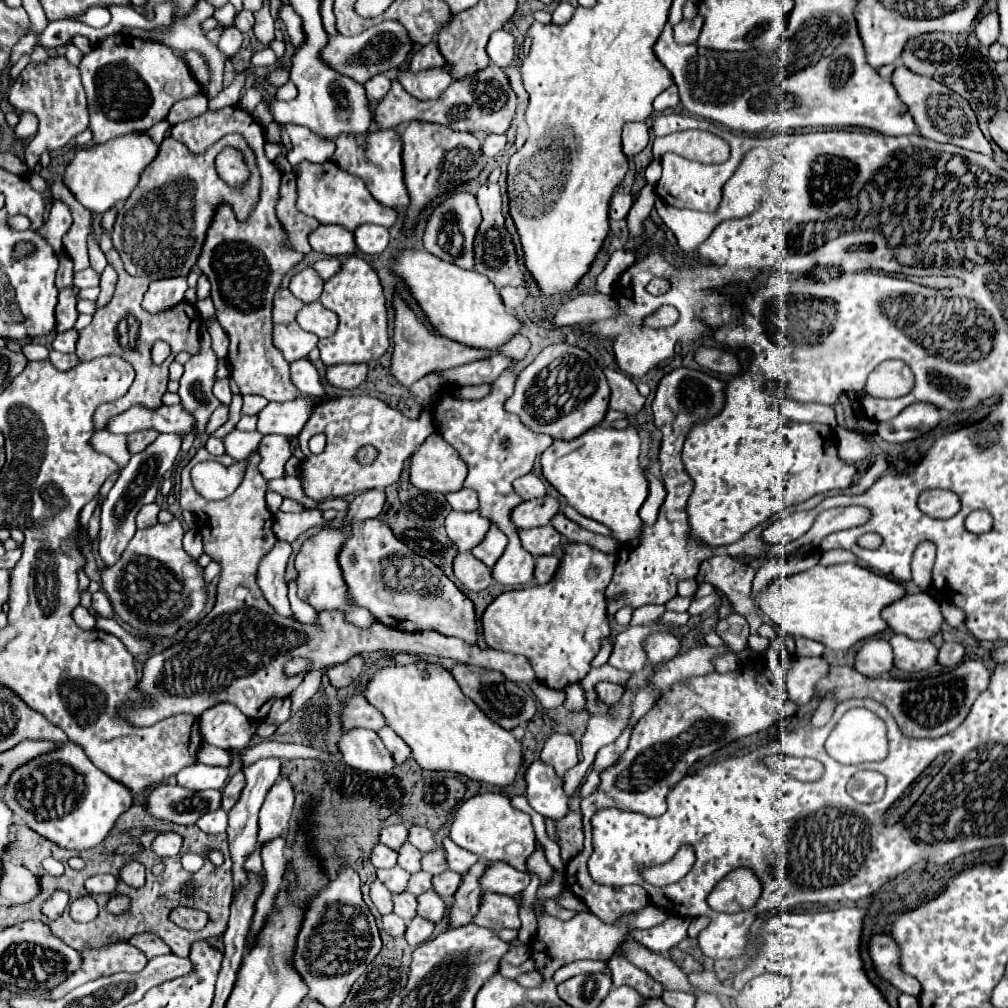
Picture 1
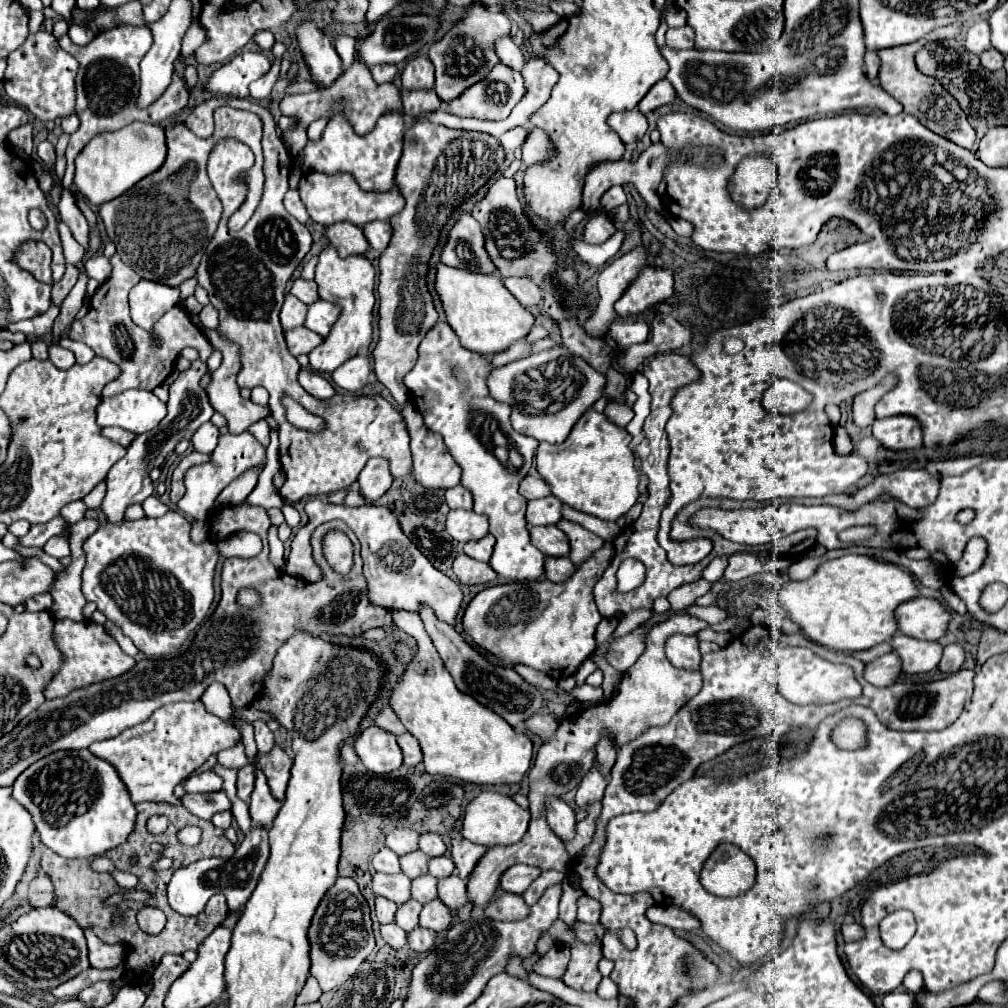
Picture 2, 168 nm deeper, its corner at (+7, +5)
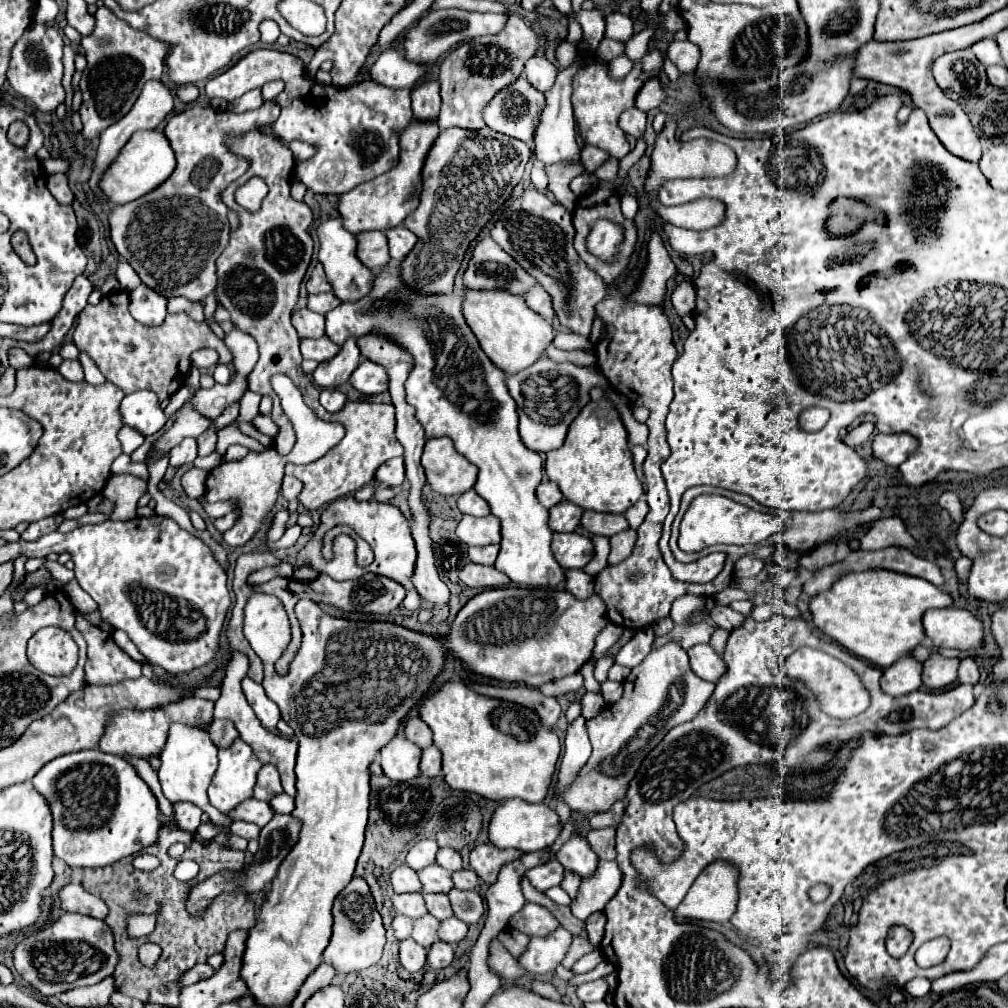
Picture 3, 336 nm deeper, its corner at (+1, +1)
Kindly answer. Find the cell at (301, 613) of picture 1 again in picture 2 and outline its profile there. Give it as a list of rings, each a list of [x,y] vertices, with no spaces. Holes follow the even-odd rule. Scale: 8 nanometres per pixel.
[[[272,526],[268,530],[268,542],[270,542],[270,562],[276,566],[276,568],[286,568],[286,562],[284,562],[284,544],[278,540],[276,536],[276,526]]]

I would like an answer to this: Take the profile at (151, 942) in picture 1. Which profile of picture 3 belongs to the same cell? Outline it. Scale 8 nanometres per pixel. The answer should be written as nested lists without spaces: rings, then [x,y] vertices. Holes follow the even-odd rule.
[[[198,964],[194,966],[192,970],[188,970],[184,976],[182,976],[182,984],[184,986],[190,986],[190,984],[196,984],[200,980],[206,980],[208,976],[212,976],[216,970],[210,966],[210,964]]]

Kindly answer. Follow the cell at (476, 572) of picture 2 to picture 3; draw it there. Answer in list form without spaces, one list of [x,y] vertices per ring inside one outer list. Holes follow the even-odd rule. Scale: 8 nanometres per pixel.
[[[468,562],[462,568],[460,580],[472,588],[502,588],[510,584],[510,578],[498,572],[494,566],[480,566],[474,562]]]

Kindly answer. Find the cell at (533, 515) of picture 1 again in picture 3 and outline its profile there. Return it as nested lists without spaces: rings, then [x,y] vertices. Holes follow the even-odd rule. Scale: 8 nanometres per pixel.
[[[562,500],[562,504],[550,508],[550,528],[554,532],[576,532],[582,512],[584,510],[580,510],[576,504]]]

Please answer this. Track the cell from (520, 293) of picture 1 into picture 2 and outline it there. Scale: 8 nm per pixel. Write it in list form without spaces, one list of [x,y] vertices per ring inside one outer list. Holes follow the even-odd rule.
[[[528,276],[522,278],[506,278],[504,286],[508,288],[508,292],[524,306],[524,308],[532,308],[542,300],[542,290],[528,280]]]

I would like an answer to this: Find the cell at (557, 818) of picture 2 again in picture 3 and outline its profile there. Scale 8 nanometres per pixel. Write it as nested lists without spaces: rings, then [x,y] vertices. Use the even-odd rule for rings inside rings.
[[[576,834],[560,848],[560,852],[556,854],[556,860],[566,870],[578,874],[580,878],[592,876],[592,872],[596,870],[596,864],[598,864],[598,856],[592,852],[586,838],[576,836]]]

